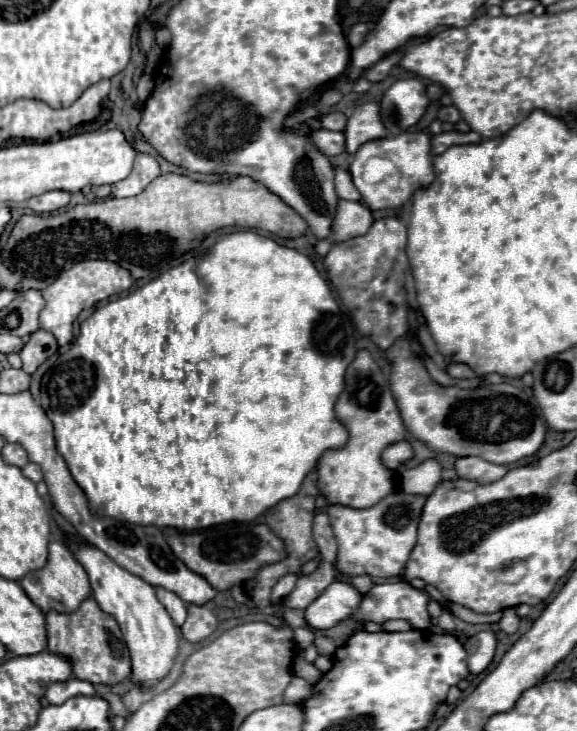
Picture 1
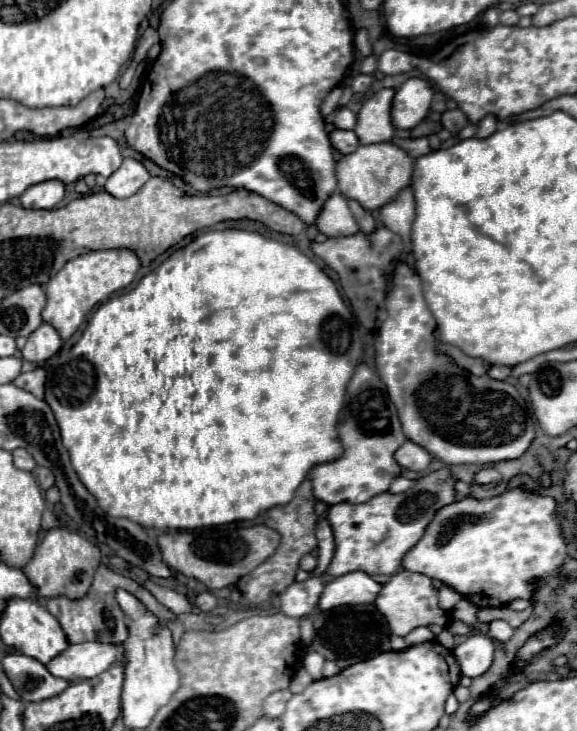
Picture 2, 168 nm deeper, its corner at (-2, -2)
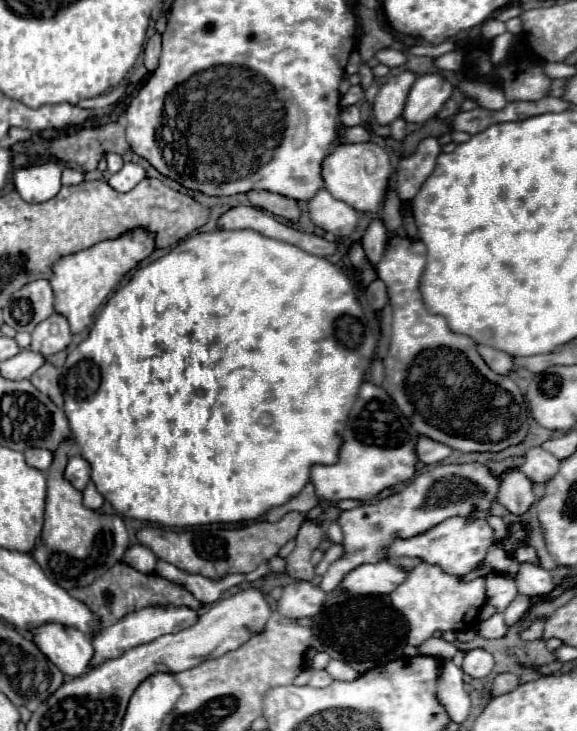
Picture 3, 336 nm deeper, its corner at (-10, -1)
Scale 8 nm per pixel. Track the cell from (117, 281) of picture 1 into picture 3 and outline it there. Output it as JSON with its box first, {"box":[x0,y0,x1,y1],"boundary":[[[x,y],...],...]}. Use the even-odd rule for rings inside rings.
{"box":[50,226,156,334],"boundary":[[[138,226],[130,232],[124,232],[116,238],[102,240],[86,250],[62,256],[52,266],[50,284],[54,288],[54,308],[58,314],[66,316],[70,330],[74,334],[82,332],[92,320],[96,310],[104,304],[108,294],[118,286],[118,282],[138,266],[140,260],[148,258],[156,250],[156,234],[150,234],[146,228]]]}

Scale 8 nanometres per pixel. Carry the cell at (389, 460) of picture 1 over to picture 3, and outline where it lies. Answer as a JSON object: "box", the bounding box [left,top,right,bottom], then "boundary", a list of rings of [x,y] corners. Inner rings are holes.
{"box":[416,436,452,464],"boundary":[[[422,436],[418,440],[418,448],[416,448],[416,454],[418,458],[424,462],[424,464],[438,464],[442,462],[446,456],[450,456],[452,448],[442,444],[442,442],[436,442],[436,440],[430,440],[426,436]]]}

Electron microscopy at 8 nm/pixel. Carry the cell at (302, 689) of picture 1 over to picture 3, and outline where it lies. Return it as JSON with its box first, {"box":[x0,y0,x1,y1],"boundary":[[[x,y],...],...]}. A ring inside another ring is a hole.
{"box":[308,670,332,688],"boundary":[[[314,670],[308,684],[314,686],[314,688],[324,688],[324,686],[330,686],[332,684],[332,678],[328,676],[326,670]]]}

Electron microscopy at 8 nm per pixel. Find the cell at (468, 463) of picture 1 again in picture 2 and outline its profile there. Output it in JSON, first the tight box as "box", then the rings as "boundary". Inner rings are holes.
{"box":[474,467,502,485],"boundary":[[[492,467],[482,469],[482,471],[478,471],[474,475],[474,483],[476,485],[490,485],[490,483],[500,483],[500,481],[502,481],[502,475],[496,469],[492,469]]]}

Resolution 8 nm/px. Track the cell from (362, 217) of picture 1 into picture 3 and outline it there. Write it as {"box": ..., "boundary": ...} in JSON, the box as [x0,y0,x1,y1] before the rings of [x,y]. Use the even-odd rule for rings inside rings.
{"box":[308,188,358,236],"boundary":[[[324,188],[308,200],[308,212],[310,220],[318,228],[332,232],[334,236],[350,236],[358,224],[356,210],[350,208],[346,202],[334,200]]]}

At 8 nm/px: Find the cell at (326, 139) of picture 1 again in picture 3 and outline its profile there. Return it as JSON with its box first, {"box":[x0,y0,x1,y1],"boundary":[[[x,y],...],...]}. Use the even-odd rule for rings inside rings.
{"box":[344,126,370,142],"boundary":[[[362,126],[346,128],[346,132],[344,132],[344,142],[368,142],[368,140],[370,140],[370,134]]]}

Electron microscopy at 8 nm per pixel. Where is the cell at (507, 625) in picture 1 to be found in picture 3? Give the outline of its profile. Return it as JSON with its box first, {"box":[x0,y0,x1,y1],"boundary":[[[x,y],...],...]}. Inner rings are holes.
{"box":[476,612,508,638],"boundary":[[[496,612],[492,618],[482,620],[482,622],[478,624],[478,628],[476,628],[476,632],[478,632],[482,638],[500,638],[500,636],[506,634],[506,630],[508,630],[508,626],[506,626],[506,622],[504,622],[502,612]]]}

